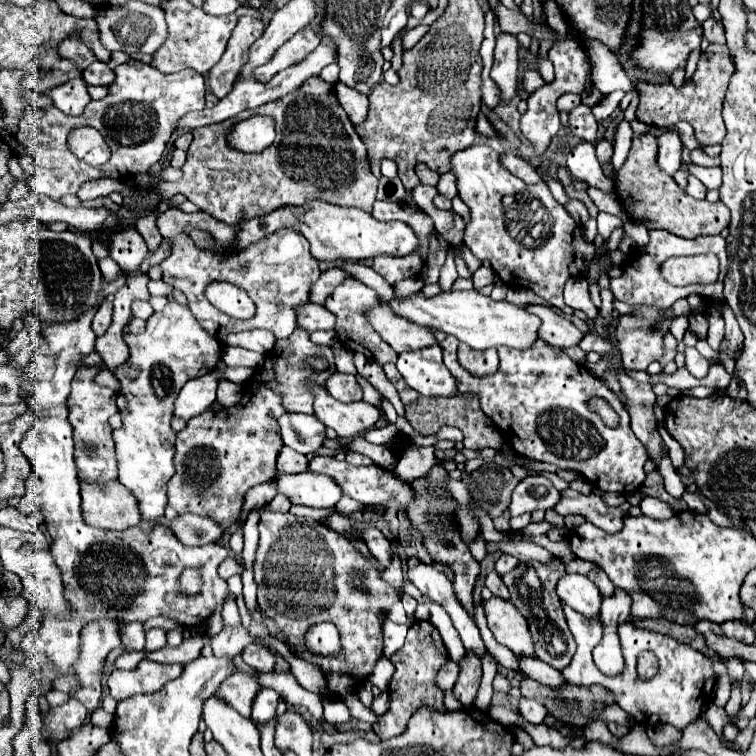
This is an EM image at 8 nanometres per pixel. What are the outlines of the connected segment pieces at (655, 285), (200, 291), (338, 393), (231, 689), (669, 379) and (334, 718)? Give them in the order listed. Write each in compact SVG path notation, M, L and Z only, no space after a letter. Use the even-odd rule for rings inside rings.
M650 232L650 242L646 248L640 248L638 256L634 256L630 260L630 264L624 266L624 274L620 278L610 278L610 290L612 294L616 296L616 300L620 302L626 302L626 304L638 304L638 306L650 306L650 308L656 308L656 310L666 310L668 306L672 306L676 300L680 298L688 298L690 294L698 294L706 300L706 308L716 308L724 322L726 322L726 334L724 334L724 340L720 344L720 352L728 354L730 358L738 358L740 356L740 350L742 350L742 342L744 342L744 334L732 314L732 310L728 308L728 304L724 302L724 294L722 294L722 280L726 276L726 268L728 268L728 256L726 256L726 240L722 236L698 236L698 238L692 238L692 240L686 240L686 238L680 238L680 236L674 236L670 232ZM704 252L716 252L716 256L720 258L720 276L714 284L694 284L694 286L672 286L672 284L666 284L666 280L662 278L660 274L660 266L662 262L666 262L668 258L672 256L694 256L694 254L704 254Z
M276 232L268 240L260 240L260 244L248 248L248 252L240 252L240 256L216 256L216 252L200 252L198 248L192 248L188 240L184 240L184 244L180 244L180 248L176 248L176 252L172 252L164 264L160 264L160 270L162 280L186 296L188 308L200 326L220 342L226 340L224 334L236 334L252 328L266 328L272 330L276 338L290 338L296 328L294 306L308 302L308 290L320 276L318 264L308 256L308 242L304 236L296 236L296 232ZM216 280L232 282L248 292L256 304L254 320L234 320L218 312L206 300L204 288Z
M334 372L328 380L328 392L340 402L356 402L362 400L362 388L356 382L354 374Z
M236 672L228 680L224 680L224 684L216 690L216 696L232 706L240 716L248 718L248 712L252 710L252 696L256 696L258 690L260 684L256 674Z
M680 368L674 374L658 372L658 374L650 376L650 384L658 384L658 382L662 382L662 384L676 384L676 388L680 388L680 390L690 390L690 388L694 388L694 386L700 384L694 376L688 374L686 368Z
M324 698L324 718L330 724L342 724L342 722L350 722L352 716L350 716L348 708L340 700Z

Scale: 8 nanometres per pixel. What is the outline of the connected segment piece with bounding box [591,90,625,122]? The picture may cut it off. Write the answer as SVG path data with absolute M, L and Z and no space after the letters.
M622 90L614 91L599 105L594 106L591 110L597 122L607 120L617 108L624 95L625 92Z

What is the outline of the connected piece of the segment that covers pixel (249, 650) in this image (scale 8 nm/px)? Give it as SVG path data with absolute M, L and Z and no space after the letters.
M248 644L244 650L242 650L242 658L244 662L254 668L256 672L274 672L274 666L276 666L276 656L264 648L264 646L258 646L258 644Z

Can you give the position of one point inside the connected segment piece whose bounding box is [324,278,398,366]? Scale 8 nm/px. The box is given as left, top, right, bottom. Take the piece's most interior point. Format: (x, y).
(351, 300)

